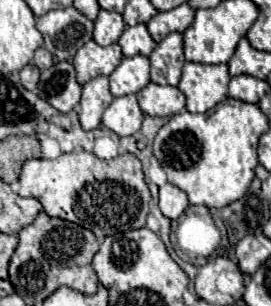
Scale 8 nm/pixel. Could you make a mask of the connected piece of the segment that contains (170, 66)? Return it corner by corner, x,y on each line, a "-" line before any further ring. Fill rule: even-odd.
172,33
162,39
156,49
150,53
150,79
158,85
178,85
182,67
184,67
184,51
182,51
182,33

